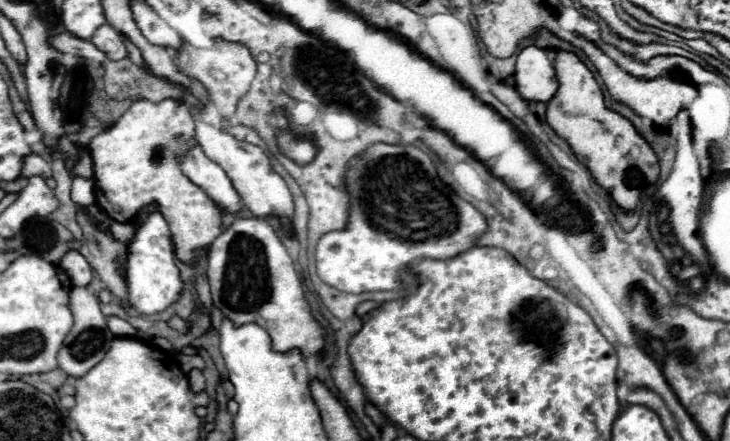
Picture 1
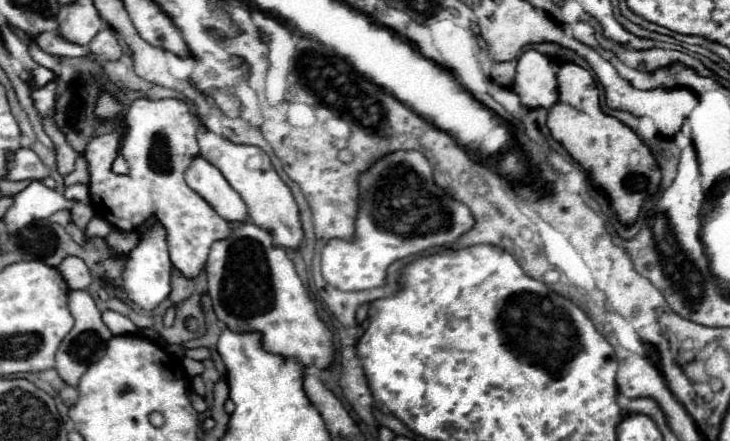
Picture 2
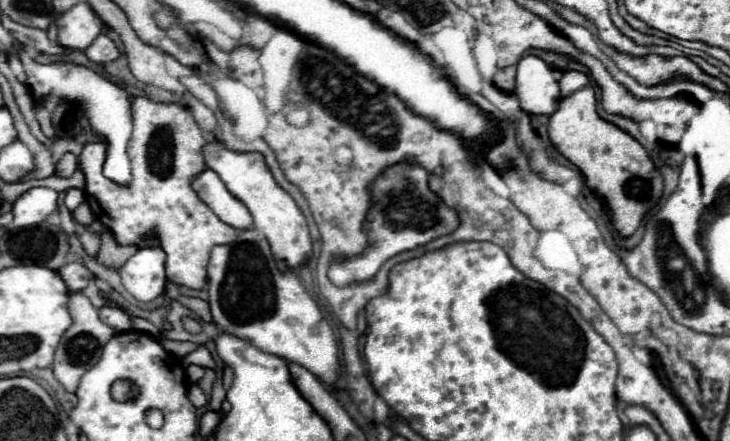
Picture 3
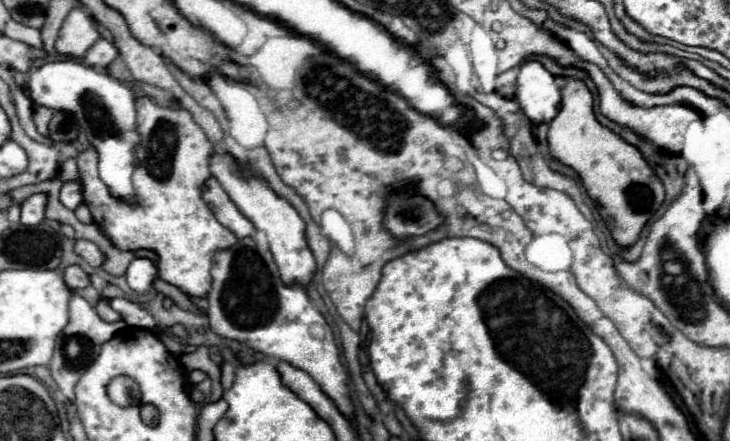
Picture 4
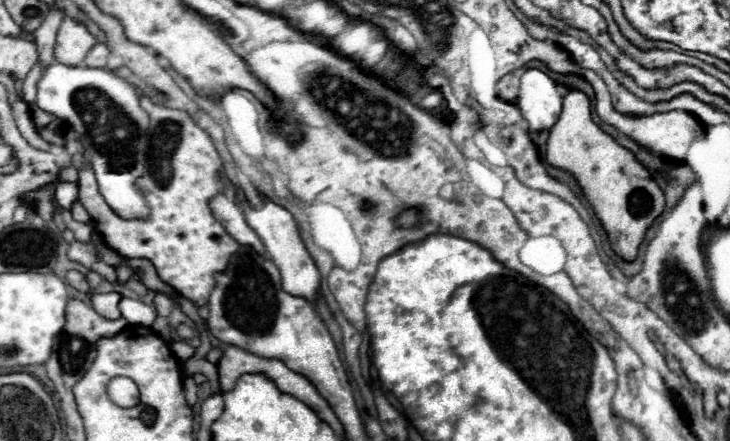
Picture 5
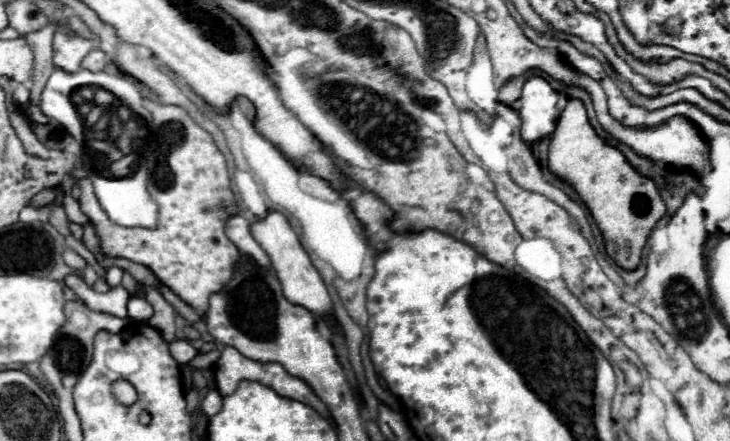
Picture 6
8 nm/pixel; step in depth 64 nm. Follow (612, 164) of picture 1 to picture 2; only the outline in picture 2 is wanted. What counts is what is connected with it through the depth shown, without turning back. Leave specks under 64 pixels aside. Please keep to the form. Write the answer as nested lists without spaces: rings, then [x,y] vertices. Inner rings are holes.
[[[560,62],[558,102],[548,110],[548,128],[570,156],[590,174],[592,184],[606,192],[620,222],[634,224],[646,196],[658,190],[660,168],[650,148],[632,128],[602,112],[600,92],[592,74],[574,62]]]

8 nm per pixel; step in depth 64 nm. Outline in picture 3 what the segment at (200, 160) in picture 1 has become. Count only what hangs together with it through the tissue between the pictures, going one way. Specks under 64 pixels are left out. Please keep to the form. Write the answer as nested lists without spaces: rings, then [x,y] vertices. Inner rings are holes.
[[[206,168],[198,176],[194,176],[192,188],[222,222],[238,230],[246,230],[252,226],[252,216],[246,210],[246,206],[234,194],[230,194],[226,184],[220,180],[220,176],[214,170]]]

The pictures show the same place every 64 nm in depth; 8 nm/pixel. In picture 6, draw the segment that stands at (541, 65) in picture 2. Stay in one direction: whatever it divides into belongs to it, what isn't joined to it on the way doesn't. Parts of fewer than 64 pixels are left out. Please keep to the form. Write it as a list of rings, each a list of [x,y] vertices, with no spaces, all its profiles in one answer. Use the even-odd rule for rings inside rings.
[[[542,76],[526,78],[520,96],[520,118],[522,118],[522,138],[526,142],[536,142],[550,136],[556,128],[560,116],[560,94]]]

